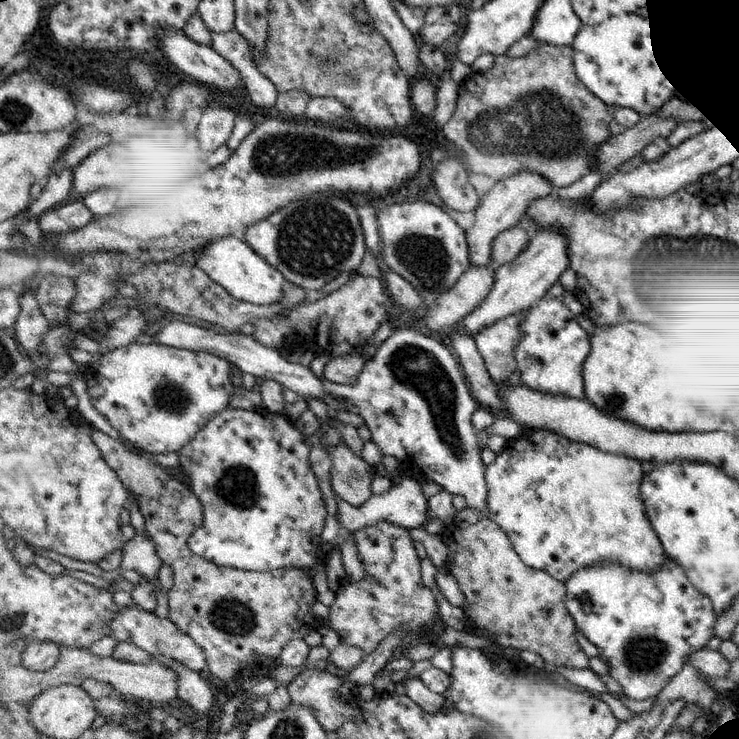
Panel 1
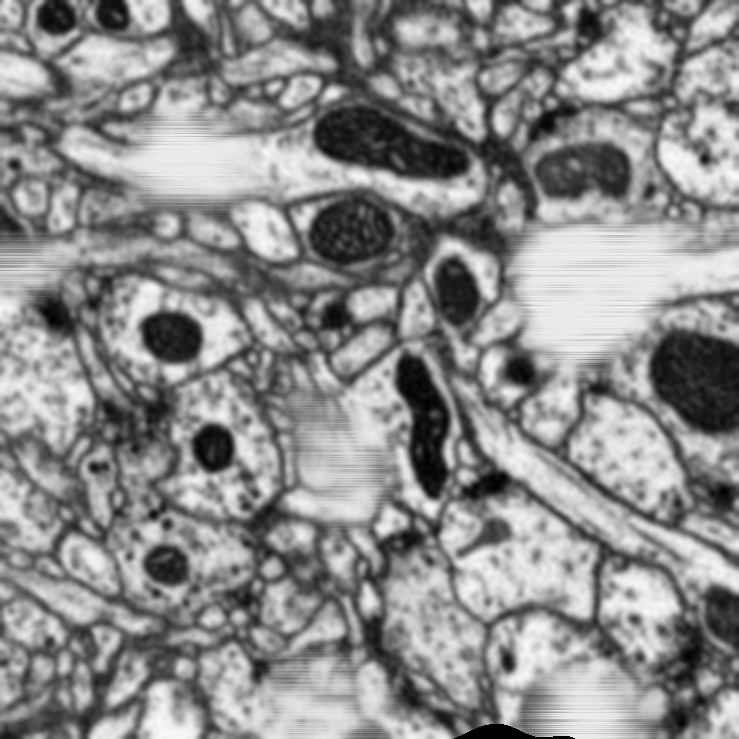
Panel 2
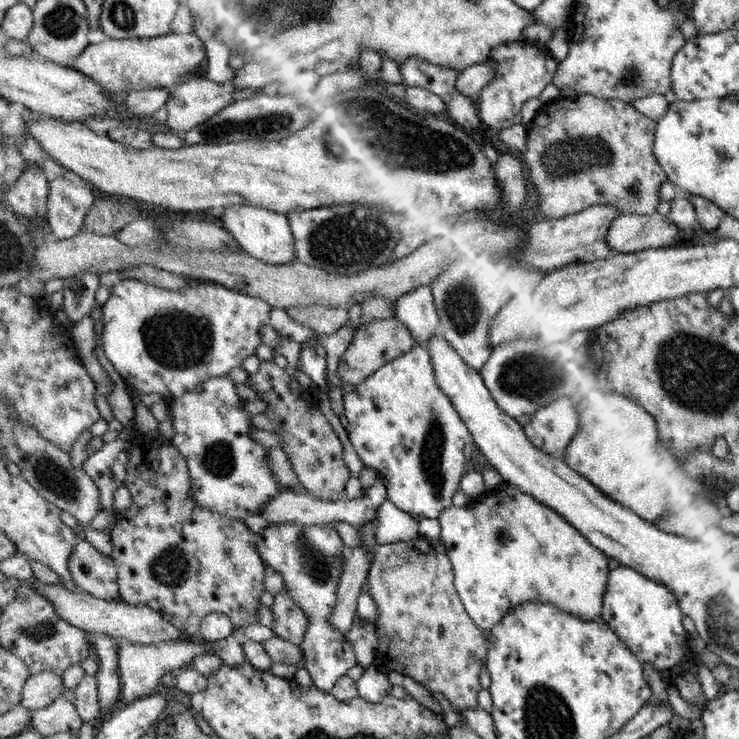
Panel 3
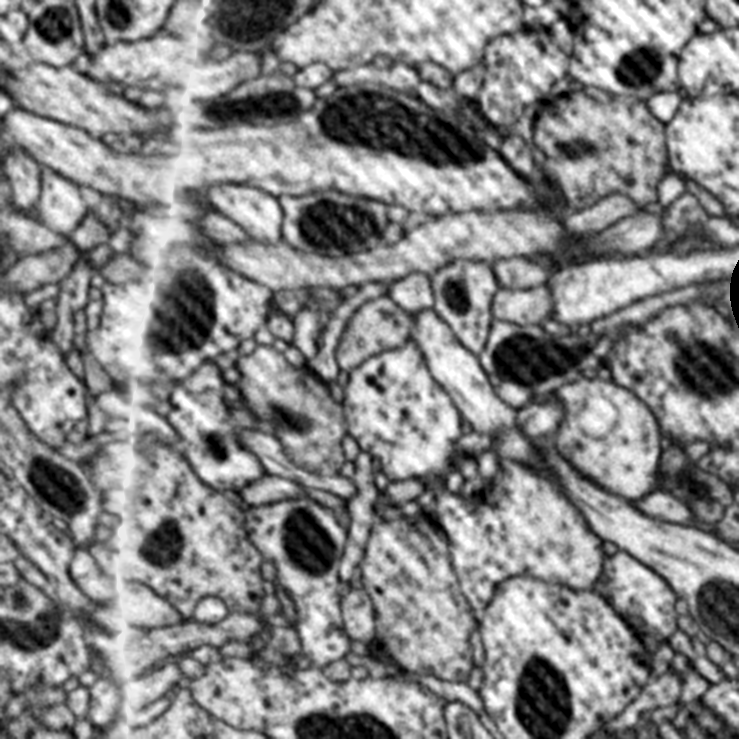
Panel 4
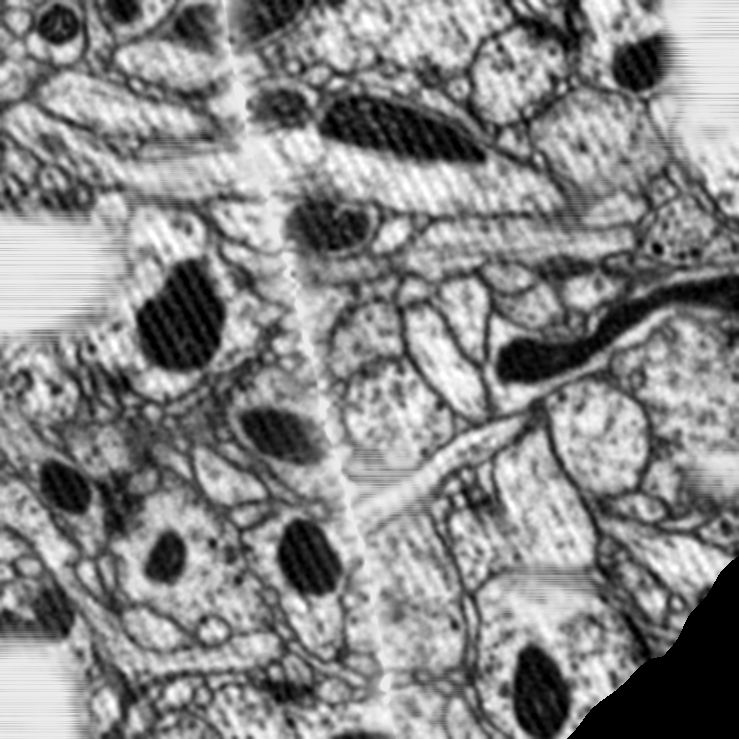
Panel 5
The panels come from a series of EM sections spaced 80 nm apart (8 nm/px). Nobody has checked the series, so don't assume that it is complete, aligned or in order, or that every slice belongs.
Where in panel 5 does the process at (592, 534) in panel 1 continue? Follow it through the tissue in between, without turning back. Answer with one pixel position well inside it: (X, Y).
(543, 526)

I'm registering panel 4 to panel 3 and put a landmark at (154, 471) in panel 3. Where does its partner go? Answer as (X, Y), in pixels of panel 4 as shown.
(146, 454)

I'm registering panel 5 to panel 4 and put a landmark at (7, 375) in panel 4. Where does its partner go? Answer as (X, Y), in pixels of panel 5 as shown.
(10, 374)

